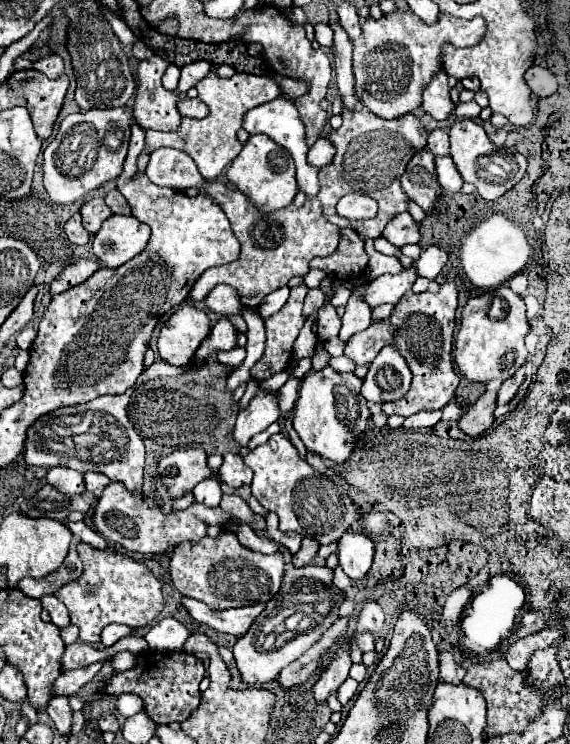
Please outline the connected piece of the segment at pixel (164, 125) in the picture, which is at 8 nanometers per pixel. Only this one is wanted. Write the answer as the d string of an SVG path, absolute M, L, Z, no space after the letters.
M158 55L143 60L138 65L138 93L134 101L134 121L142 129L174 131L180 125L180 113L176 109L176 91L166 91L160 83L168 61Z

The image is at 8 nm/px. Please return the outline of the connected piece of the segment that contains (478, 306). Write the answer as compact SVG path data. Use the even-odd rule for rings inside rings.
M502 285L490 293L472 297L462 311L462 327L455 341L454 361L458 371L470 381L490 381L512 377L526 361L528 349L524 337L528 333L526 305L508 285Z

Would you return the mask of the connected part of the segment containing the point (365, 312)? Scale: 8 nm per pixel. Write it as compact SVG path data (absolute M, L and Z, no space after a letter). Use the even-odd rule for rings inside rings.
M366 283L358 285L354 291L352 291L352 297L346 305L346 313L342 315L342 329L340 329L340 339L342 341L348 341L354 333L358 331L364 331L366 325L370 325L370 307L362 301L362 291L364 291Z

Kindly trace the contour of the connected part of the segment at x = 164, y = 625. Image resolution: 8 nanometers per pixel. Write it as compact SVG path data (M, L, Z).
M162 619L146 633L144 639L154 650L182 651L188 635L190 635L190 631L180 621Z

